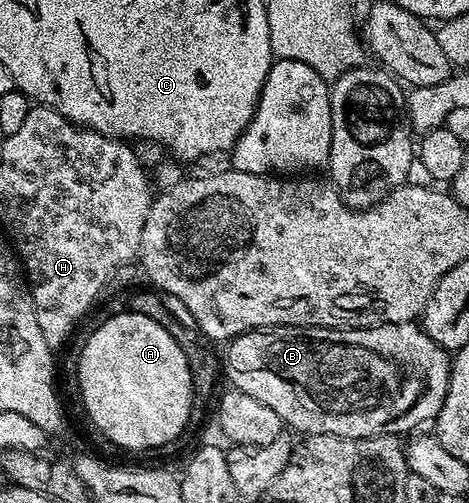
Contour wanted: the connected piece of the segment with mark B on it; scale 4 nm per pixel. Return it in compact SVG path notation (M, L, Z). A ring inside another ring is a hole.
M410 322L410 323L396 323L396 324L380 324L380 325L369 325L369 326L353 326L353 327L350 327L350 328L289 328L289 327L287 327L287 326L273 326L273 327L271 327L271 328L254 328L254 329L252 329L252 331L251 331L251 332L244 332L244 333L242 333L242 335L241 335L241 336L237 336L237 337L235 337L235 339L233 339L233 340L232 340L232 341L231 341L231 343L229 343L229 344L228 344L228 345L227 345L227 348L228 348L228 380L229 380L229 381L228 381L228 382L227 382L227 383L228 383L228 384L229 384L229 385L231 385L231 387L233 387L233 388L237 388L237 389L238 389L238 390L242 390L242 391L243 391L243 392L245 392L245 393L246 393L246 394L250 394L250 398L258 398L258 402L262 402L262 403L263 403L263 404L264 404L264 405L266 405L266 406L270 406L270 410L274 410L274 414L278 414L278 418L282 418L282 419L283 419L283 420L284 420L284 422L285 422L285 425L287 425L287 427L288 427L288 428L289 428L289 429L292 429L292 430L295 430L295 431L296 431L296 432L297 432L297 433L299 433L299 432L298 432L298 431L300 431L300 434L307 434L307 435L310 435L310 436L345 436L345 437L346 437L346 438L358 438L358 437L359 437L359 436L395 436L395 435L397 435L397 434L405 434L405 433L404 433L404 432L408 432L408 431L409 431L409 432L408 432L408 433L411 433L411 432L412 432L412 431L413 431L413 430L416 430L416 429L412 429L412 430L411 430L411 428L416 428L416 427L418 427L418 426L419 426L419 424L424 424L424 423L426 423L426 422L427 422L427 420L428 420L428 423L429 423L429 422L432 422L432 421L435 421L435 418L436 418L436 416L437 416L437 414L438 414L438 413L440 413L440 410L441 410L441 408L442 408L442 402L444 402L444 401L445 401L445 396L446 396L446 390L447 390L447 389L448 389L448 388L449 388L449 374L450 374L450 372L451 372L451 355L450 355L450 354L449 354L449 353L448 353L448 352L447 352L447 351L445 351L445 349L444 349L444 348L440 348L440 347L439 347L439 346L437 346L437 344L436 344L436 343L435 343L435 342L434 342L434 341L432 341L432 339L430 339L430 338L429 338L429 336L428 336L428 335L427 335L427 334L426 334L426 333L424 333L424 330L423 330L423 327L422 327L422 326L421 326L421 325L420 325L420 324L419 324L419 323L416 323L416 322Z

